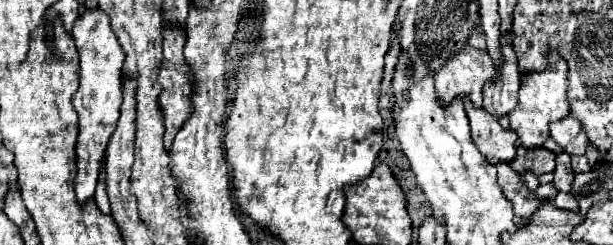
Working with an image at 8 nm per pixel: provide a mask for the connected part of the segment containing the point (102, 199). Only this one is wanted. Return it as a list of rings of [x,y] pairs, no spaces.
[[[103,163],[102,171],[98,178],[98,185],[96,187],[96,195],[94,195],[94,201],[96,201],[96,205],[98,205],[98,209],[100,209],[102,213],[110,213],[110,205],[108,205],[108,195],[106,195],[105,179],[105,163]]]

